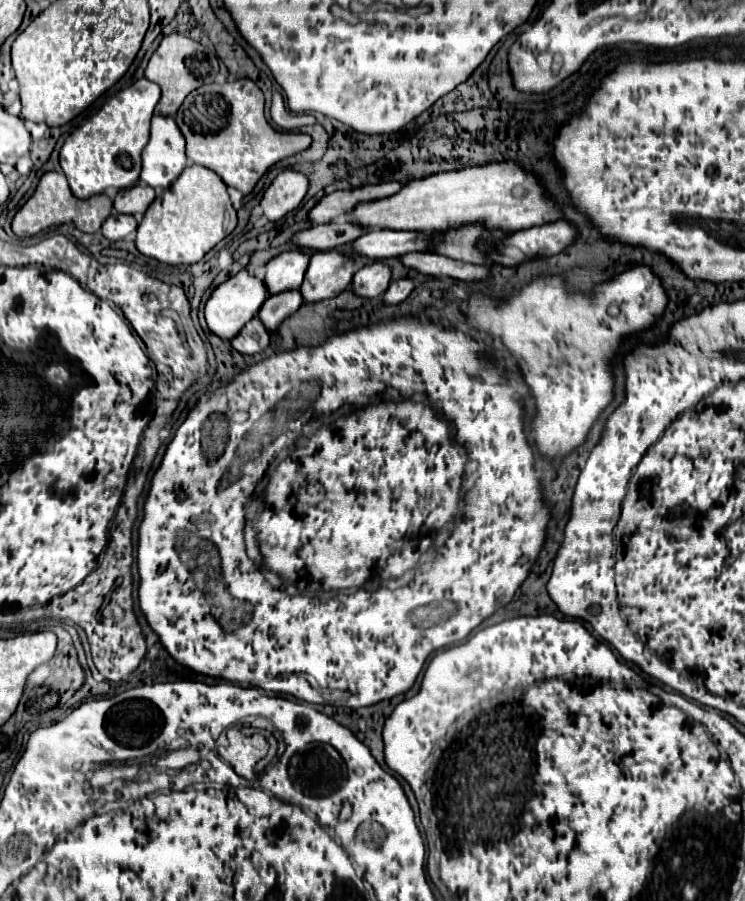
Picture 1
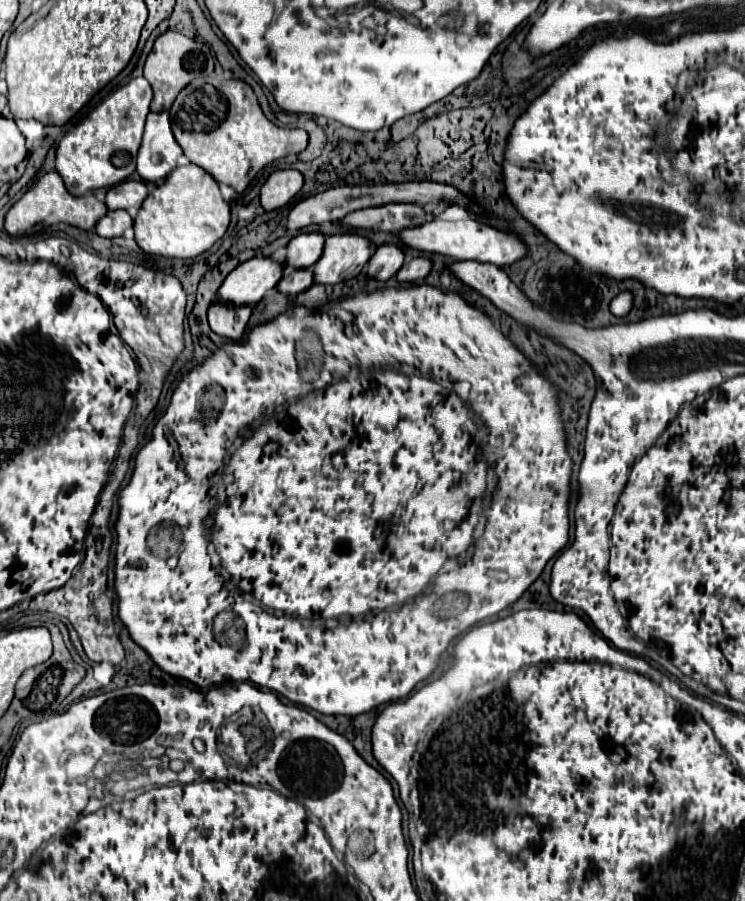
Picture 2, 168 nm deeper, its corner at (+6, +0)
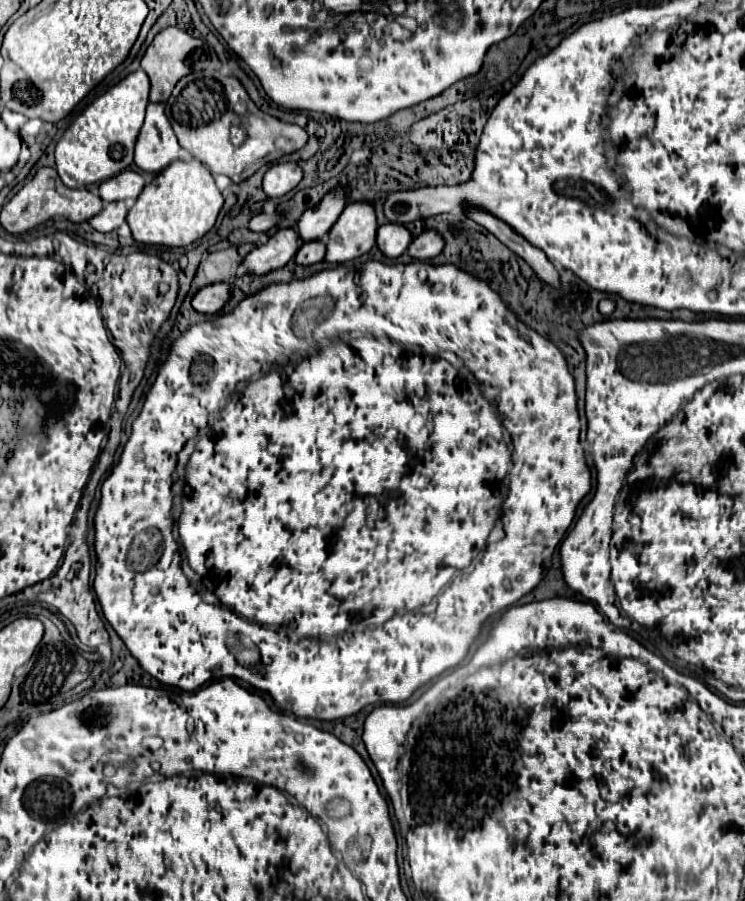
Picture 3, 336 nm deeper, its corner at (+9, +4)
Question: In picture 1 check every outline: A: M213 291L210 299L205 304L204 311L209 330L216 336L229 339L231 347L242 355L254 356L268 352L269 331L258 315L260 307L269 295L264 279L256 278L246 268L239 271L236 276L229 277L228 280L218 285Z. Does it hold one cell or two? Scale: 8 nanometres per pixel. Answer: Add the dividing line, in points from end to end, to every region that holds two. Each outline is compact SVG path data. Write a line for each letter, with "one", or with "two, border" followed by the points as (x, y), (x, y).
A: two, border (257, 315), (255, 314), (229, 339)

